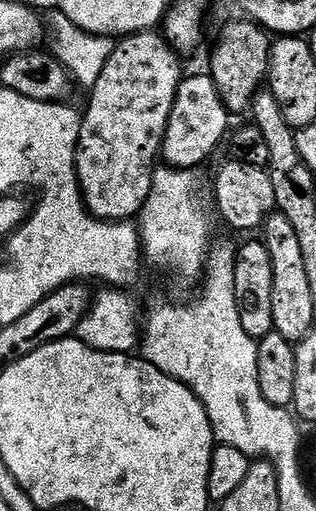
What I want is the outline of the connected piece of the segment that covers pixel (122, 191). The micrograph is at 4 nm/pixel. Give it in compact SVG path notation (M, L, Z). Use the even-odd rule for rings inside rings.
M144 31L122 38L107 57L99 81L88 92L89 108L83 111L81 132L77 138L77 186L85 201L85 210L97 219L129 221L140 216L153 188L153 173L159 163L171 105L183 78L182 60L173 46L157 31Z

